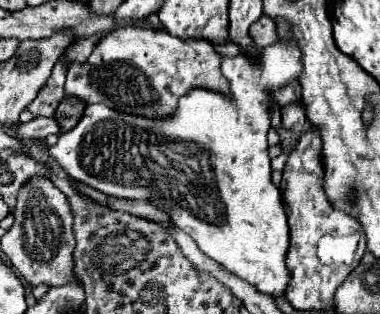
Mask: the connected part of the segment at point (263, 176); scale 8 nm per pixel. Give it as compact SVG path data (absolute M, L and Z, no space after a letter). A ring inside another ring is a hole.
M274 18L274 22L276 40L262 48L258 56L248 56L244 52L238 56L222 56L222 74L230 82L228 94L192 88L178 100L178 108L168 118L134 116L102 104L92 104L86 106L76 128L60 134L56 146L44 148L70 178L108 196L152 202L156 208L164 210L178 228L186 228L206 256L218 260L222 266L230 268L230 272L250 280L250 284L270 296L282 294L288 284L288 268L284 262L288 222L280 190L270 180L272 168L266 142L270 128L270 98L278 88L298 80L302 74L302 52L290 22L284 18Z

